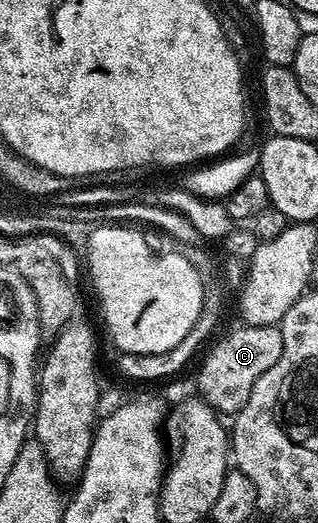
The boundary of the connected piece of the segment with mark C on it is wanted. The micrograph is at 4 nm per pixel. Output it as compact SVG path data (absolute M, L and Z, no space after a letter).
M245 325L232 329L221 341L211 342L212 350L204 357L196 373L196 389L199 400L205 401L217 414L235 415L250 399L254 383L278 363L282 356L282 331L279 325Z

